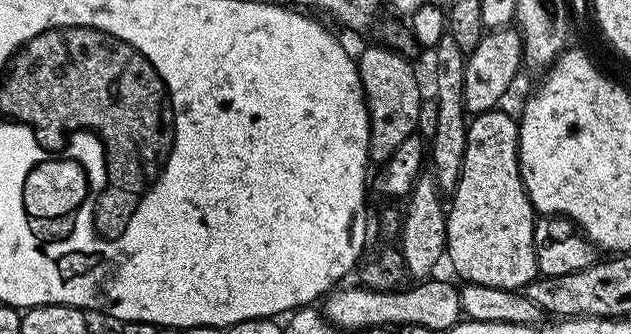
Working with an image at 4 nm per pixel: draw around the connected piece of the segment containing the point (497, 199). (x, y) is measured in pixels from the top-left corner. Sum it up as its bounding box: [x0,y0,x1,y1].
[445,108,539,291]

